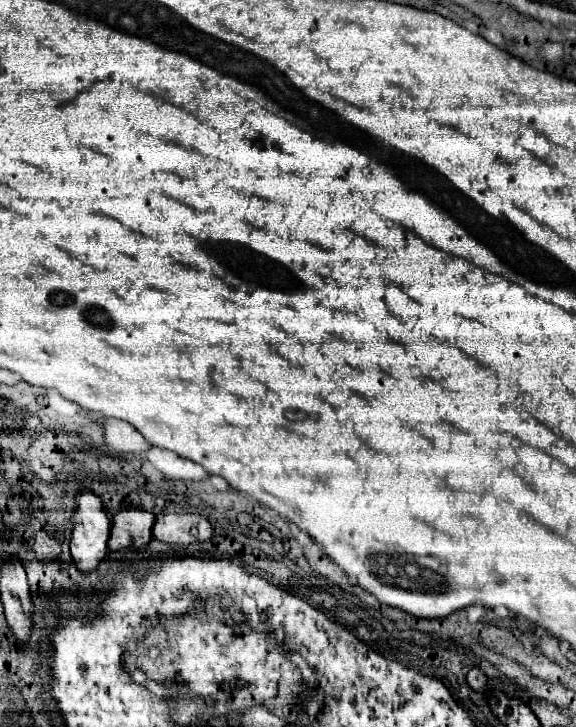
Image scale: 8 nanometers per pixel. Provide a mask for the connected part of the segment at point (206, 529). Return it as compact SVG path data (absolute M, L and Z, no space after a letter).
M159 514L153 538L175 546L203 544L213 538L213 526L201 514Z

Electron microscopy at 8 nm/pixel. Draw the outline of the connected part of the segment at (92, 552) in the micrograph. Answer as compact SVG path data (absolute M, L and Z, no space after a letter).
M91 490L81 492L77 496L77 508L71 520L73 562L81 574L91 574L107 556L107 542L111 534L111 524L103 512L99 496L95 496Z

